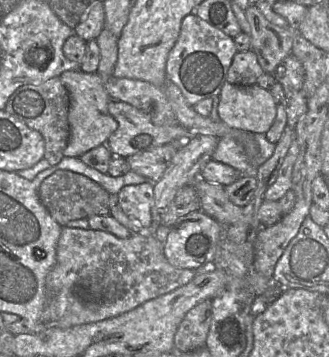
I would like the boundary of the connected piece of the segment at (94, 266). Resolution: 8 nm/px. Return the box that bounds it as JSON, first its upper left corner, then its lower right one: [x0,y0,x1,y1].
[43,227,197,329]

